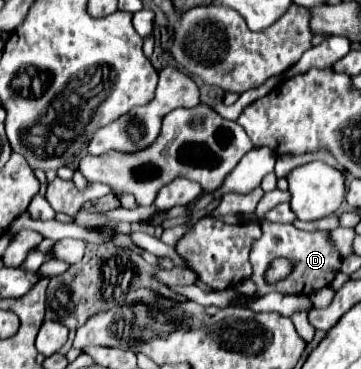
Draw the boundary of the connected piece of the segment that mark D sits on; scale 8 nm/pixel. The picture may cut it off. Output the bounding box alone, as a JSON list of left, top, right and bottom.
[250,223,340,295]

